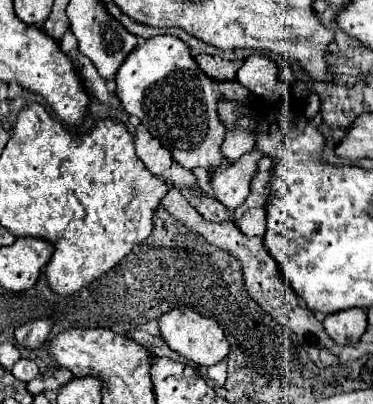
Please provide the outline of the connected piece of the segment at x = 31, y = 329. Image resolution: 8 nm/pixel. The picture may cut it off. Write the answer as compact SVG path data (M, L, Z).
M36 319L26 323L24 327L16 329L16 343L22 345L28 351L34 351L38 347L42 347L48 339L48 333L52 329L52 321L50 319Z

